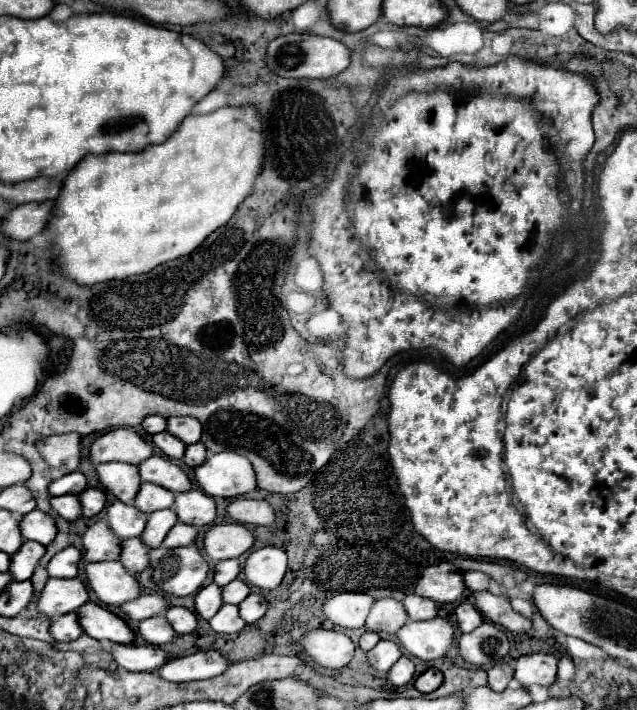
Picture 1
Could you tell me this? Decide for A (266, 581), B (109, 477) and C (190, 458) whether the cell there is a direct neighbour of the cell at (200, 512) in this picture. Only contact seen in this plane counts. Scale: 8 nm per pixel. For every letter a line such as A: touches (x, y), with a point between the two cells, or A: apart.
A: apart
B: apart
C: apart

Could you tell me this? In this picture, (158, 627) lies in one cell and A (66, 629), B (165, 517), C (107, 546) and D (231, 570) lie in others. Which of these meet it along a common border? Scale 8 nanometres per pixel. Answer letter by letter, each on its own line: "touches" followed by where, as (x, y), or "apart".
A: apart
B: apart
C: apart
D: apart

